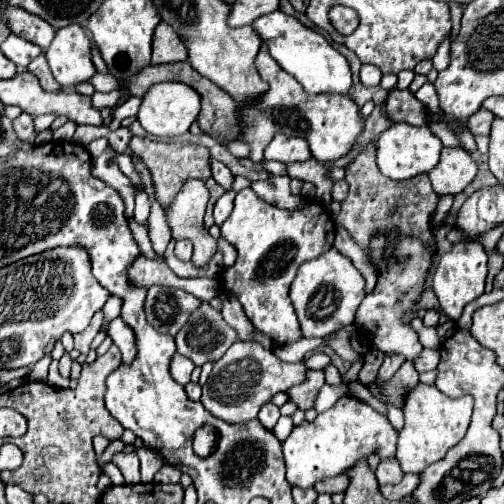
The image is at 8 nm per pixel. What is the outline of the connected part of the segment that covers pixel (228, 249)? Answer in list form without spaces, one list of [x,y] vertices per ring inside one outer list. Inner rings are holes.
[[[224,238],[218,240],[218,248],[224,252],[224,266],[232,266],[236,262],[236,250]]]

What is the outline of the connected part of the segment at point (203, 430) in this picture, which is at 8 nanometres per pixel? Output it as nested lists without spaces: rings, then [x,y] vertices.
[[[200,426],[194,432],[194,442],[192,442],[194,454],[206,458],[212,454],[214,444],[216,444],[216,430],[212,426]]]

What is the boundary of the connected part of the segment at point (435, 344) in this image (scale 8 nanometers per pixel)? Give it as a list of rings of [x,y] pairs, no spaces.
[[[416,318],[416,320],[412,320],[412,328],[418,332],[418,336],[420,336],[420,340],[422,340],[424,348],[440,348],[441,342],[435,327],[426,328],[426,326],[422,324],[422,320],[420,320],[420,318]]]

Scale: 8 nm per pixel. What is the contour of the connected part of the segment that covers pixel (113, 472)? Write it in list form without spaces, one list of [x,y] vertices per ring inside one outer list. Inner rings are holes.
[[[112,462],[106,464],[103,467],[102,472],[110,478],[112,485],[119,486],[119,485],[124,484],[124,477],[123,477],[121,471]]]

